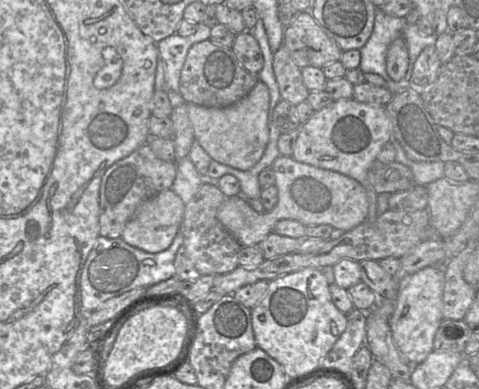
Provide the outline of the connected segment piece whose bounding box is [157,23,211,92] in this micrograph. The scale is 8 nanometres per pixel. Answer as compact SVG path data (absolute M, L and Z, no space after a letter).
M198 23L197 31L190 36L175 33L157 43L158 55L164 62L165 90L179 92L181 70L190 47L208 40L210 34L211 27Z

